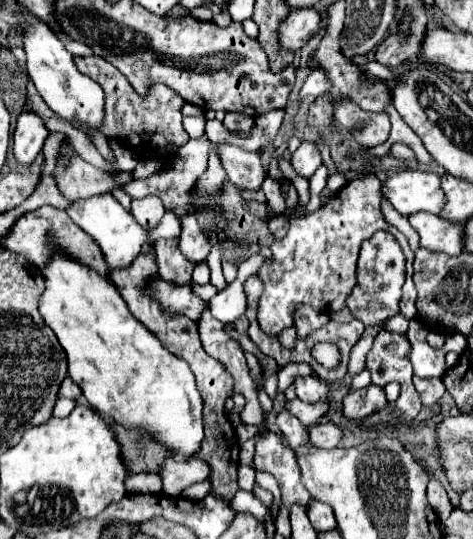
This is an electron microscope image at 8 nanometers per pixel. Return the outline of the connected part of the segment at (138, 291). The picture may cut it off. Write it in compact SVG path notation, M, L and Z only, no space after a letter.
M153 243L149 247L149 251L139 253L129 267L111 271L111 281L115 283L117 291L125 299L131 315L135 319L139 319L149 331L153 331L173 355L185 359L191 367L191 371L195 373L197 389L203 397L203 423L205 423L205 439L201 443L201 451L197 453L197 457L211 465L211 477L209 477L209 481L213 485L211 493L221 495L225 499L231 499L239 491L239 485L237 485L237 465L239 465L239 447L237 445L239 443L237 443L235 431L233 431L233 427L231 427L231 423L223 411L223 405L225 405L225 399L233 395L233 391L231 391L233 379L219 361L215 361L213 357L209 357L205 353L205 349L199 341L195 321L181 317L179 313L175 313L175 315L165 313L165 309L161 309L161 305L157 305L157 301L153 301L153 297L149 297L149 293L145 293L145 281L149 281L149 277L159 277L159 267L155 261Z

